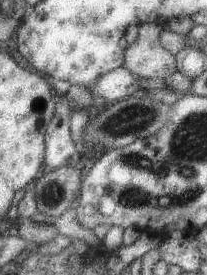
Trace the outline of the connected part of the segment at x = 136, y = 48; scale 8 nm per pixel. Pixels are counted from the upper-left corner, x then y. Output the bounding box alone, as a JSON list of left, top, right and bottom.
[121,23,176,82]

